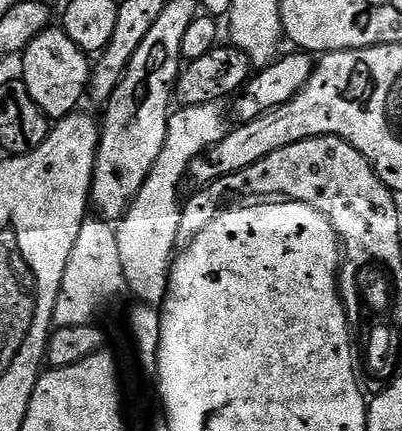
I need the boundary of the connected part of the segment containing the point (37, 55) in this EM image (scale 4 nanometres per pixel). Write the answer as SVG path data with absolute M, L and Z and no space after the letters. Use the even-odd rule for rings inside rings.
M64 29L53 30L39 32L31 45L27 45L19 59L19 75L35 105L39 105L41 112L48 115L50 120L56 121L64 115L74 114L78 110L77 102L86 98L91 83L91 59L86 52L78 49L71 37L67 37Z

